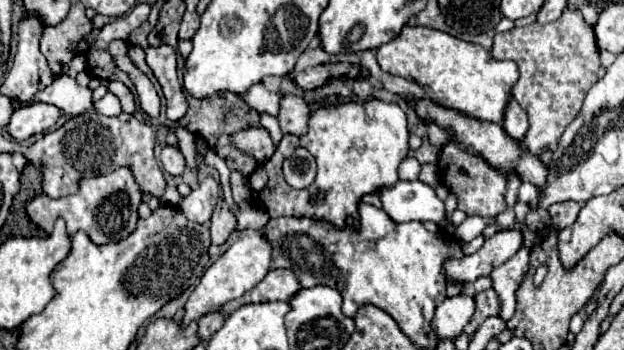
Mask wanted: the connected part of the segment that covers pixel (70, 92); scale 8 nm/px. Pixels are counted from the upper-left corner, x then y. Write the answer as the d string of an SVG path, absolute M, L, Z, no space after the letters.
M56 77L50 87L38 91L28 103L20 103L18 107L28 107L32 103L50 103L58 107L62 113L76 117L92 109L92 89L78 87L78 83L72 77Z

